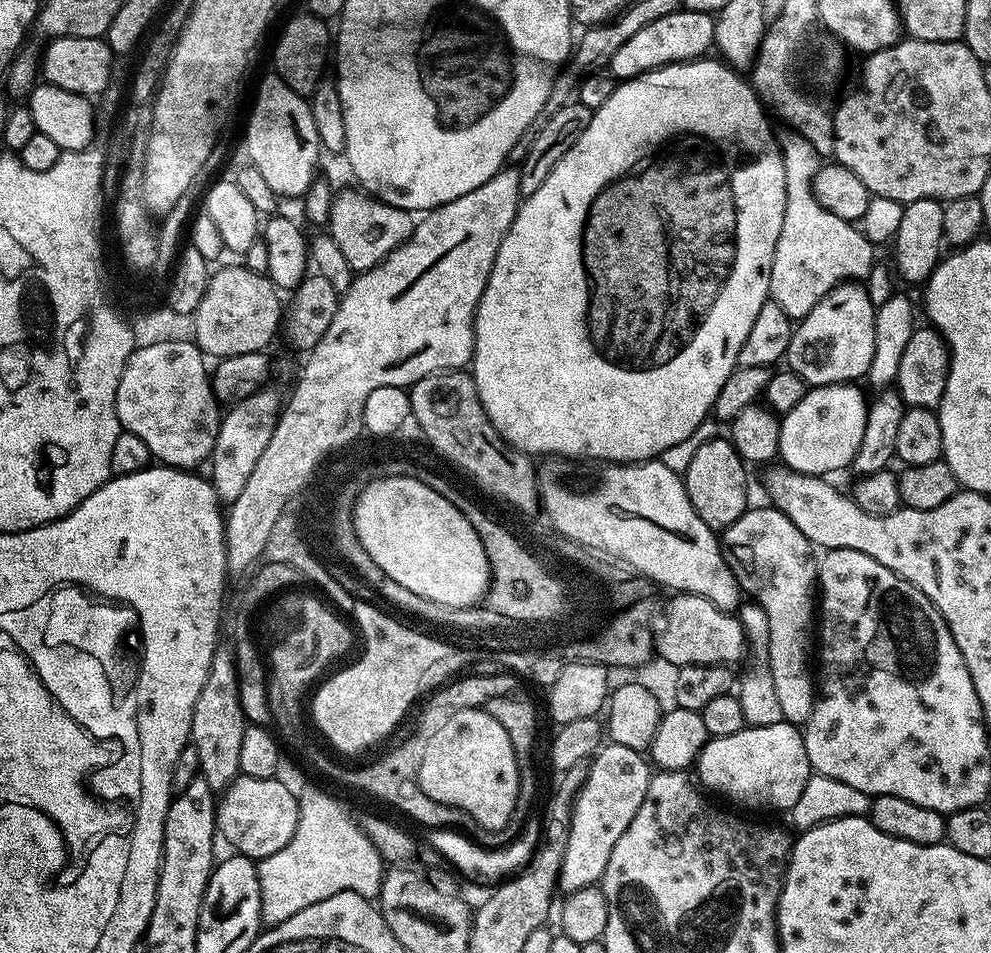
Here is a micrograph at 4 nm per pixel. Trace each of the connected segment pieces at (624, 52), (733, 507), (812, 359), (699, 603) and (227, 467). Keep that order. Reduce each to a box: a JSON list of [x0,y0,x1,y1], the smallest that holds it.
[[607,12,716,81],[682,438,750,530],[786,282,877,386],[655,594,750,669],[210,386,282,506]]

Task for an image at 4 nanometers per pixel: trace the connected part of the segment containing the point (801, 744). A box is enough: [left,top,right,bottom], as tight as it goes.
[694,719,813,813]

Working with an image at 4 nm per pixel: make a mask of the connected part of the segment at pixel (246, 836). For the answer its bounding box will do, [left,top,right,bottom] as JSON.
[216,775,298,861]

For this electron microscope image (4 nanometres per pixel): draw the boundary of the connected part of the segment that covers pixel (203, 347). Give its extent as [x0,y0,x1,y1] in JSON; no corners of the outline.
[191,263,282,358]

